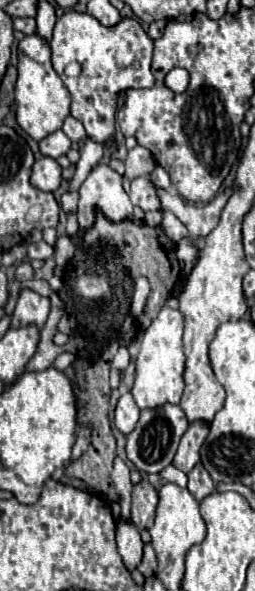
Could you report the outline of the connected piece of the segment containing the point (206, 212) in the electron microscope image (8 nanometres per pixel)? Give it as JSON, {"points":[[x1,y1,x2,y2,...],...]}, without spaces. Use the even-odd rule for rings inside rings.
{"points":[[234,186,226,188,217,194,211,202,207,202,205,206,189,204,185,200,181,200,179,196,173,196,161,188,159,188,159,198,161,198,163,210,171,210,187,226,191,236,207,236,217,226,219,214,221,214,221,210,223,210,223,206,227,203,233,190]]}

